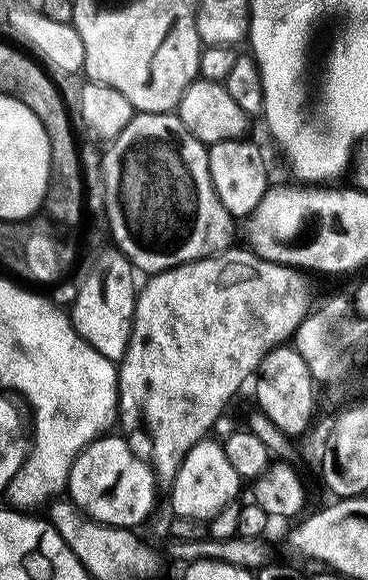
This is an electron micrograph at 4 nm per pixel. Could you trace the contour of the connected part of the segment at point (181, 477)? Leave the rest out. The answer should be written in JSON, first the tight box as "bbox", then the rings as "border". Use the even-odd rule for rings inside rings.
{"bbox":[170,440,242,520],"border":[[[219,440],[199,441],[184,457],[176,477],[170,483],[172,489],[172,513],[177,517],[211,520],[228,502],[237,500],[242,479],[226,459],[226,451]]]}

